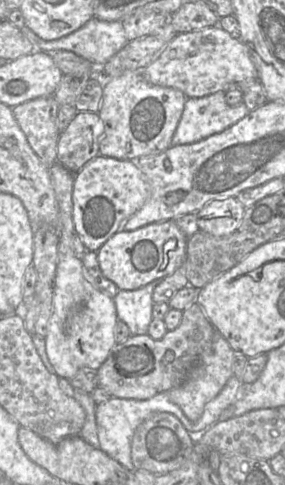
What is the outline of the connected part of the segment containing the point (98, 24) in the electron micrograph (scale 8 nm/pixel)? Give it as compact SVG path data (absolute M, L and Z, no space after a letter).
M92 18L73 33L52 41L39 38L27 26L22 27L21 32L36 51L70 51L95 67L103 66L129 42L122 21L107 22L97 18Z

